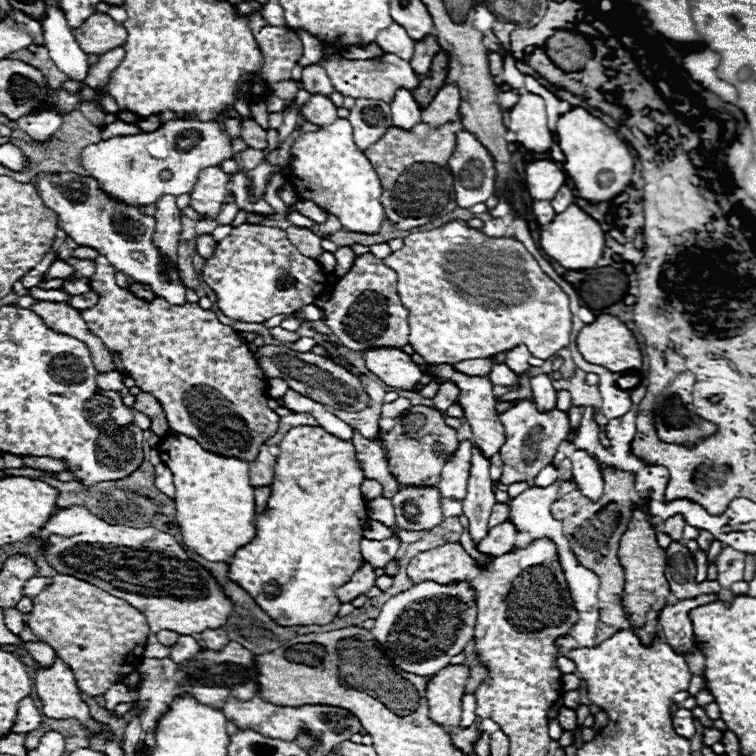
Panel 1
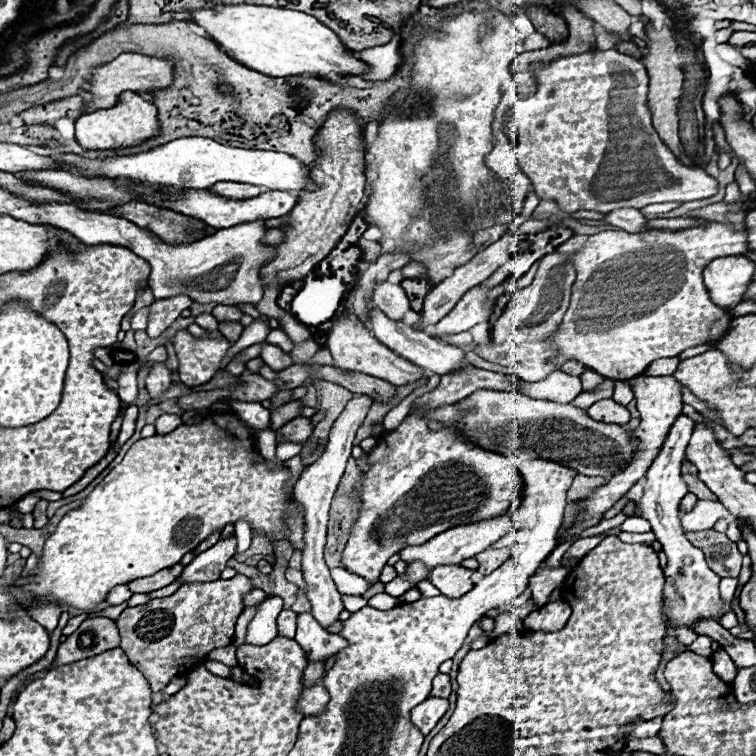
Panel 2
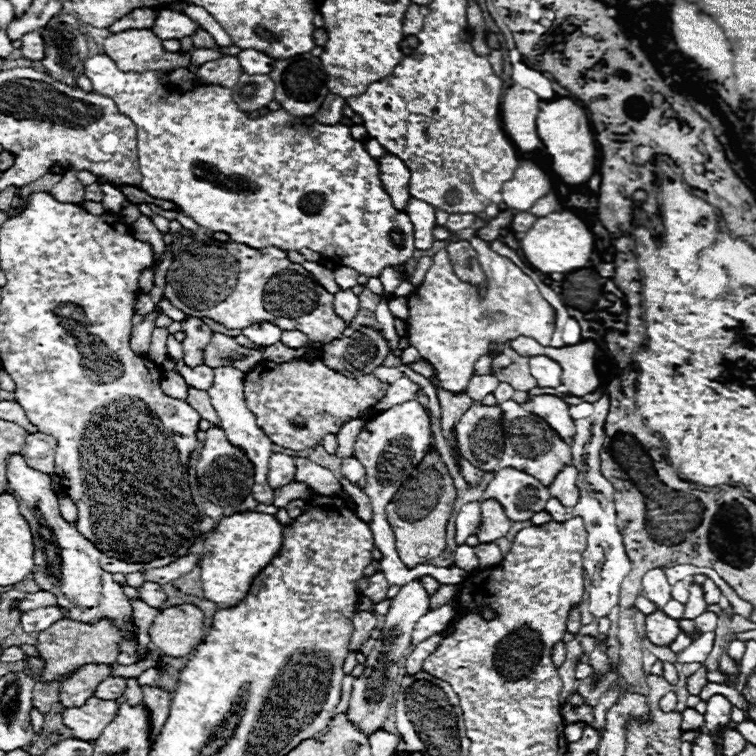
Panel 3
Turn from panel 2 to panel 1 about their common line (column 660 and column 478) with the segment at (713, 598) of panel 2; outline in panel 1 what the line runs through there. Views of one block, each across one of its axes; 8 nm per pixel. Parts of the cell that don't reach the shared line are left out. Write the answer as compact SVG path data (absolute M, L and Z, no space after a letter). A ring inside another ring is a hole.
M474 444L468 494L462 500L464 514L468 518L468 532L474 546L488 536L488 518L490 518L492 506L496 504L494 490L492 490L494 482L488 474L488 468L490 468L490 460L482 456L478 446Z

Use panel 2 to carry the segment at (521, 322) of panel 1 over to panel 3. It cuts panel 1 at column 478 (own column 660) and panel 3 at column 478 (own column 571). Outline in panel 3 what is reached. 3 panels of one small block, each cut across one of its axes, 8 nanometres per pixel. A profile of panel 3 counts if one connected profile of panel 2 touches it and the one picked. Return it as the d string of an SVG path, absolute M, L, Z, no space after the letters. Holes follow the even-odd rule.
M476 238L476 252L478 252L478 262L484 268L486 278L488 278L488 294L482 302L478 300L478 292L474 286L458 280L458 276L452 270L446 250L440 250L438 254L434 254L434 264L426 272L424 282L408 296L410 318L408 318L406 338L408 338L410 346L414 346L420 352L420 356L436 368L440 386L452 394L466 392L468 380L474 376L474 364L480 356L484 356L488 352L488 346L492 340L504 342L504 340L514 340L518 336L530 336L538 344L550 346L550 338L554 332L554 310L540 296L536 284L518 266L514 266L508 258L490 250L490 244L480 238Z

